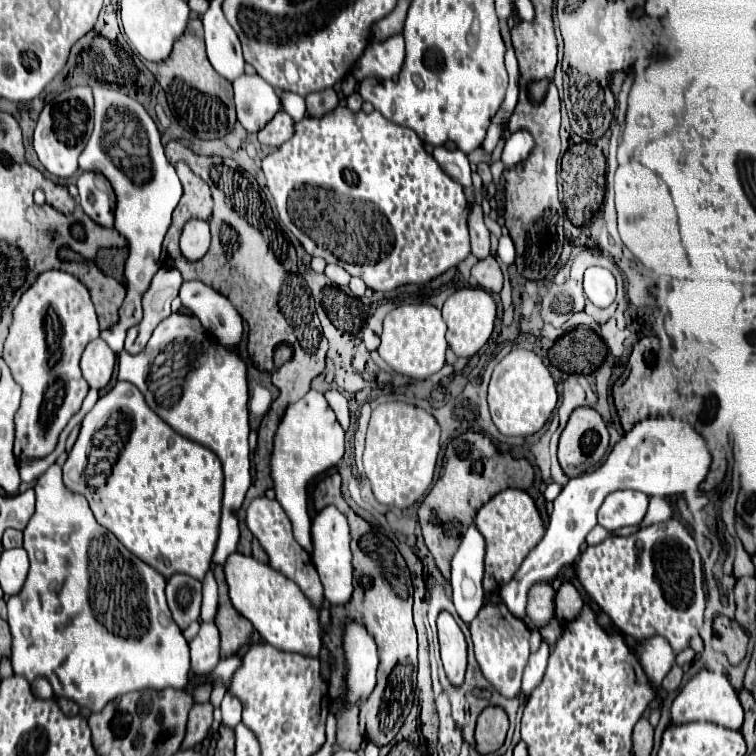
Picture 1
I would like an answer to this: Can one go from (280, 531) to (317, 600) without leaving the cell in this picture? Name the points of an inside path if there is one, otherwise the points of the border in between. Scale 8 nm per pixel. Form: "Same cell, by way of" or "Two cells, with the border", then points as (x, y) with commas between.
Same cell, by way of (315, 594)

